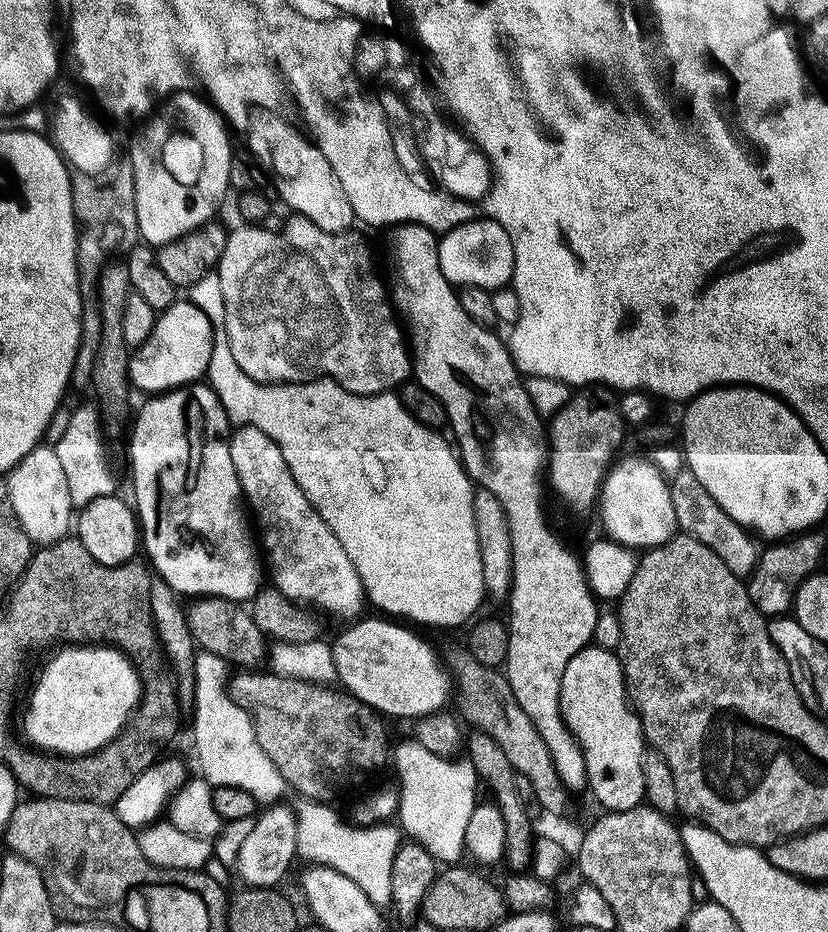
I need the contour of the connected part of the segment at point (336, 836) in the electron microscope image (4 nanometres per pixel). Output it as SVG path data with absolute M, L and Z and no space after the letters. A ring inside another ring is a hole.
M308 802L303 805L304 809L299 809L298 812L298 819L300 821L300 825L298 826L298 852L301 857L304 856L309 861L307 862L309 865L312 866L323 866L325 868L333 868L335 872L338 874L342 874L346 878L350 878L350 882L354 882L359 886L359 888L362 889L366 895L372 899L372 903L377 906L386 906L392 904L392 870L394 866L394 858L396 857L396 854L398 850L400 849L401 843L402 843L402 832L399 827L393 826L393 828L388 828L392 826L351 826L350 828L348 825L343 824L342 821L340 821L340 816L338 813L335 812L334 809L328 808L332 806L325 806L323 803L320 802Z

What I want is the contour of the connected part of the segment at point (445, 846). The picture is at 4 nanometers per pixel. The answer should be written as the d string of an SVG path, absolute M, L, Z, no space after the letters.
M415 742L402 745L397 752L395 749L394 764L395 760L400 771L399 827L407 835L409 832L412 835L409 837L422 845L441 865L459 865L463 861L460 859L466 856L466 826L470 826L470 818L478 803L478 777L474 766L470 762L456 764L460 762L438 758L430 754L426 746Z

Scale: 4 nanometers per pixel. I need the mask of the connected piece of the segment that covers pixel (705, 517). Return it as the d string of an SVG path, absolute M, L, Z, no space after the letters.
M685 470L673 475L670 487L677 529L702 542L702 546L710 546L710 550L714 550L714 554L718 554L718 558L722 558L722 562L730 566L735 576L751 577L756 570L756 565L760 562L762 551L761 545L756 545L757 537L738 522L734 522L734 518L730 518L730 514L726 514L726 510L722 510L722 506L718 506L714 498L710 498L710 490L706 490L706 486L698 482L694 473Z

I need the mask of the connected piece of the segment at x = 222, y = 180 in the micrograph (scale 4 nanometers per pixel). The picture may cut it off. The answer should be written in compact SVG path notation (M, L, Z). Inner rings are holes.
M187 91L171 97L163 105L165 108L161 107L147 121L148 129L132 144L130 165L136 187L138 226L141 241L148 246L169 244L206 224L213 223L217 219L216 211L219 210L220 203L227 198L228 192L230 193L234 165L232 140L228 137L229 125L203 95L192 95L196 94Z

